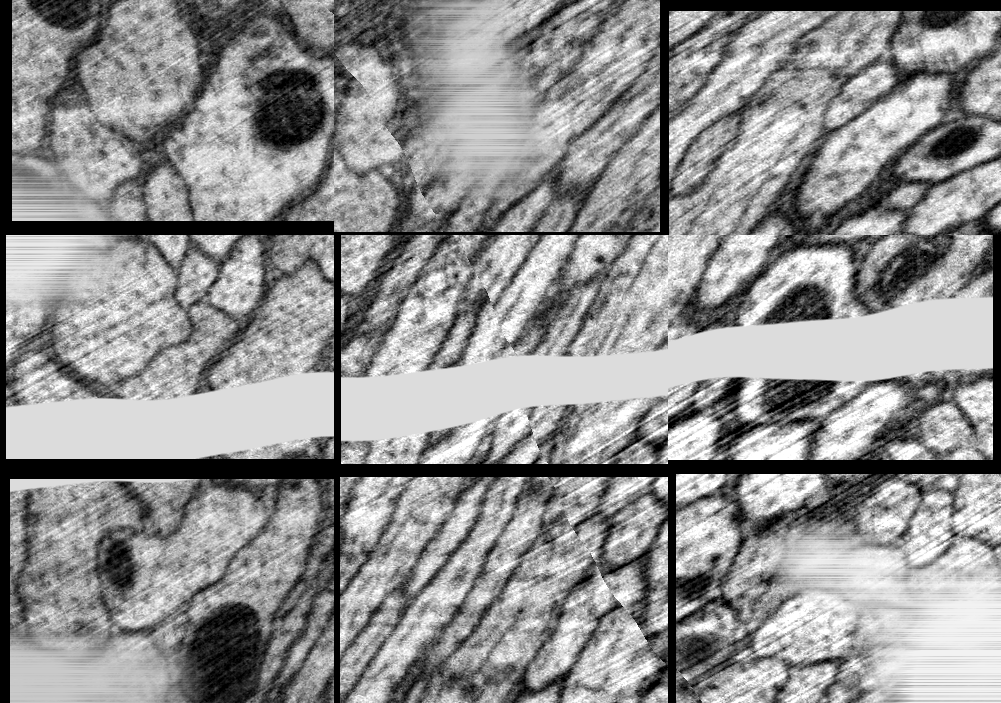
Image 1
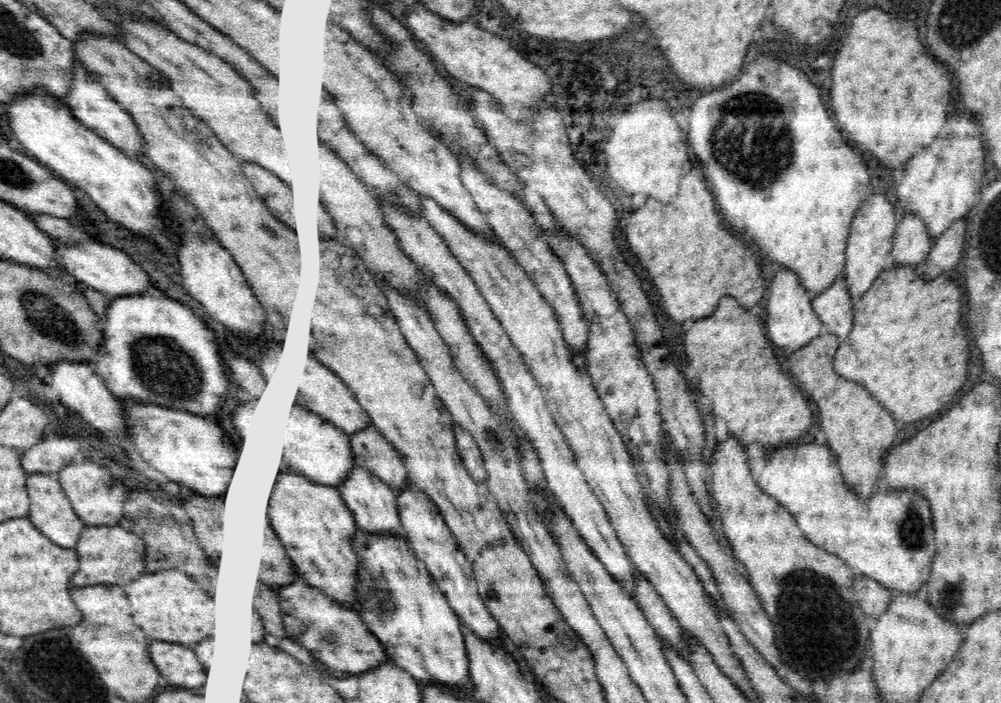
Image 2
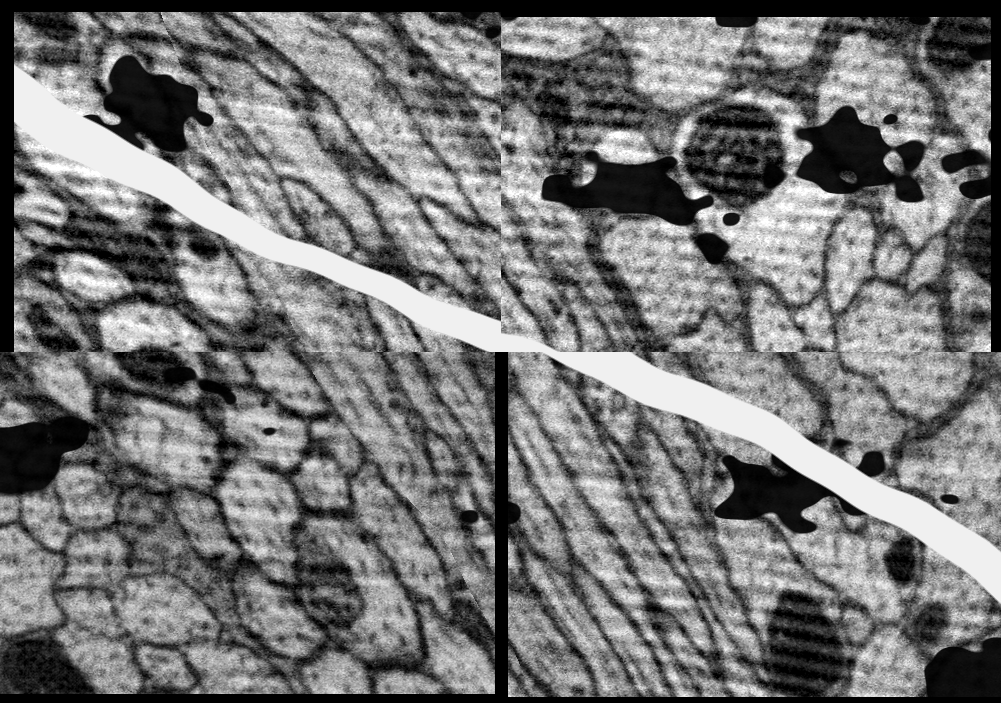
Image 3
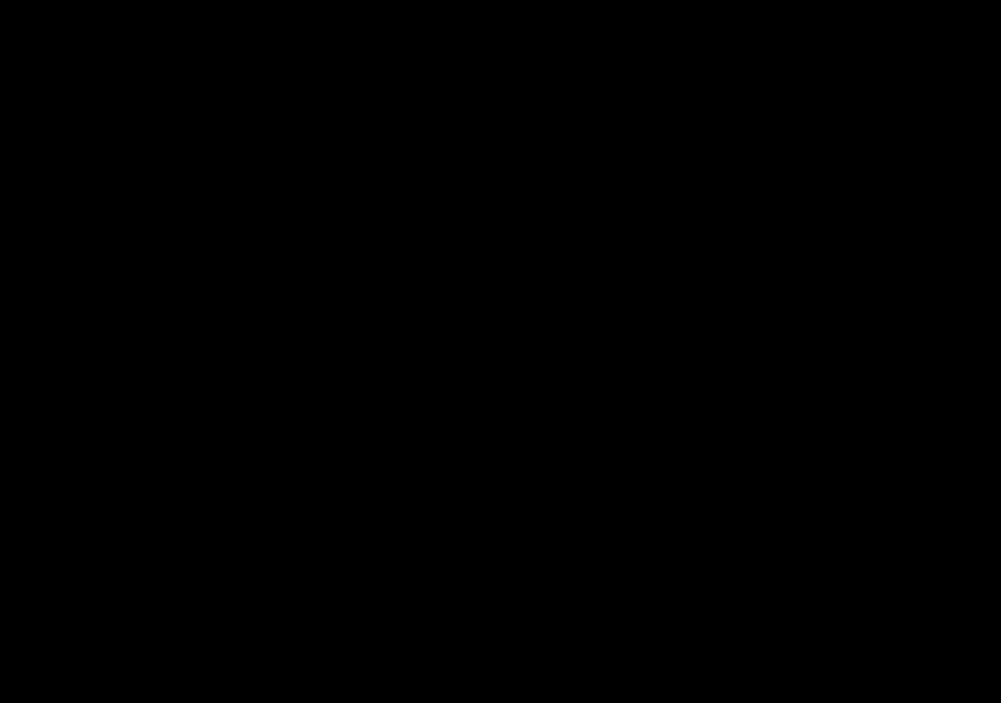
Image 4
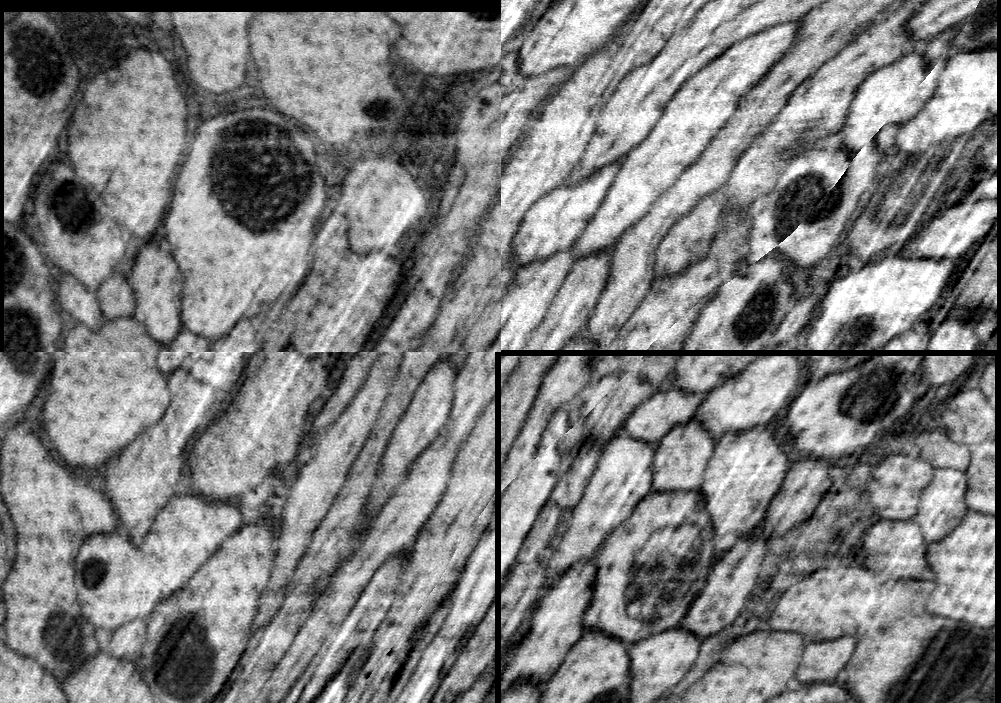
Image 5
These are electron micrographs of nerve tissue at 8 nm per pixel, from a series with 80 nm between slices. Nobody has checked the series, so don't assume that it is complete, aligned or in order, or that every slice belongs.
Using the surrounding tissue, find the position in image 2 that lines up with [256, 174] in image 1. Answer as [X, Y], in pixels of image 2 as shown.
[786, 199]

